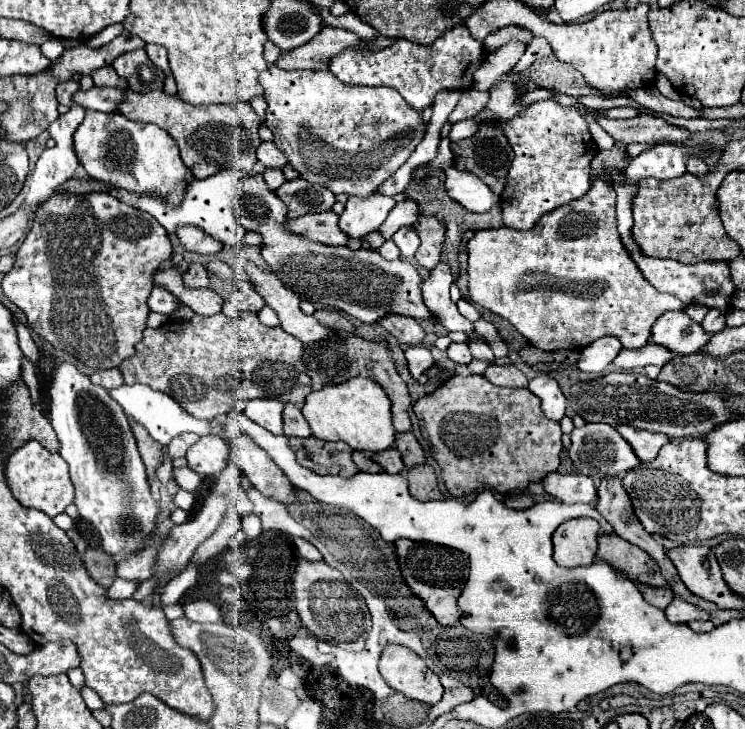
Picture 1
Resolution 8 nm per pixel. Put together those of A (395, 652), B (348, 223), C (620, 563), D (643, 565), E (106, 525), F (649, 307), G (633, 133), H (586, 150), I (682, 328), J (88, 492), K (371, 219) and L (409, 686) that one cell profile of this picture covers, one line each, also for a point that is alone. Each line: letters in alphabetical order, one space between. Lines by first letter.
A L
B K
C D
E J
F
G
H
I

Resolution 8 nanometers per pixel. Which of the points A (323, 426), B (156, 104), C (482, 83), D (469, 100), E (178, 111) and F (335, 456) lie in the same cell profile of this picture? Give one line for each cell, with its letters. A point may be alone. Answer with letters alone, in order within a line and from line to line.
A
B E
C
D
F

